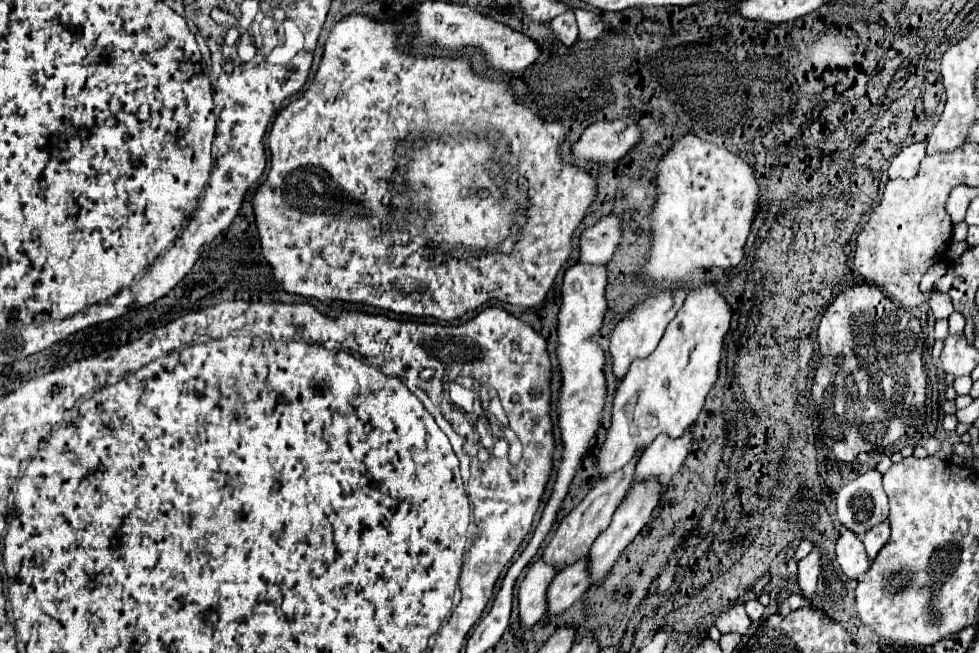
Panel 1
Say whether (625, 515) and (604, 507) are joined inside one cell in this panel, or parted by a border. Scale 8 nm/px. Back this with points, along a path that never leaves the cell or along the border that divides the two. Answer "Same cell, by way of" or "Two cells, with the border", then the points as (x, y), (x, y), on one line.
Two cells, with the border (588, 556), (591, 545), (607, 529), (617, 507), (621, 504), (623, 497), (627, 496), (627, 491), (629, 491), (634, 482)

